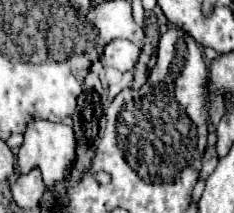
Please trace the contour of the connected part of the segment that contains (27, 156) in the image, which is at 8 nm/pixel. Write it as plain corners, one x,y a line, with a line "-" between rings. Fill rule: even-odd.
34,119
26,125
26,131
24,131
24,143
18,153
18,169
20,173
26,173
26,169
40,167
44,183
50,187
54,185
54,181
62,181
62,177
66,177
70,165
74,163
74,149
76,149
76,141
74,141
72,127

